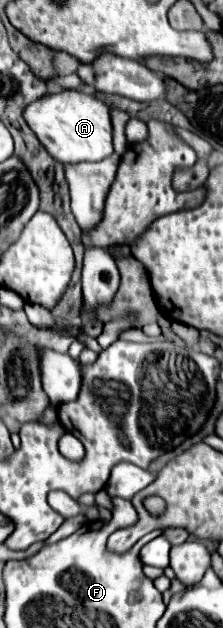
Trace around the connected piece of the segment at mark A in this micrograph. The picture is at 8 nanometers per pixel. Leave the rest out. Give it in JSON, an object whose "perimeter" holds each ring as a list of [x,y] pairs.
{"perimeter":[[[80,90],[48,94],[26,106],[24,118],[28,126],[36,132],[44,148],[48,148],[48,152],[62,164],[100,162],[114,154],[110,108],[102,104],[96,96],[90,96]]]}

